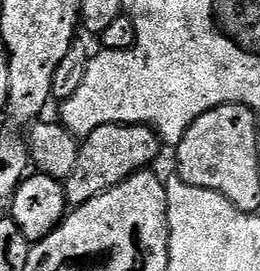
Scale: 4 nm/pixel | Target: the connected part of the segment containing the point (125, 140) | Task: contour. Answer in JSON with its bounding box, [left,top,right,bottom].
[64,124,162,208]

